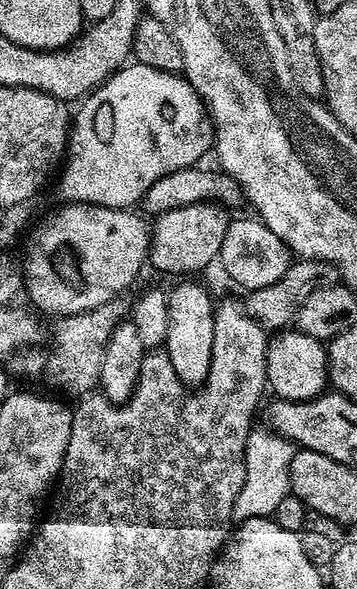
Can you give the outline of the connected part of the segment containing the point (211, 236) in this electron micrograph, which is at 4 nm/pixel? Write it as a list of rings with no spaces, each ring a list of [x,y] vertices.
[[[205,202],[182,206],[178,210],[164,212],[155,217],[151,225],[152,246],[150,264],[160,272],[169,272],[172,278],[184,278],[189,274],[200,274],[207,264],[217,263],[222,250],[222,238],[230,219],[229,209],[219,202]]]

